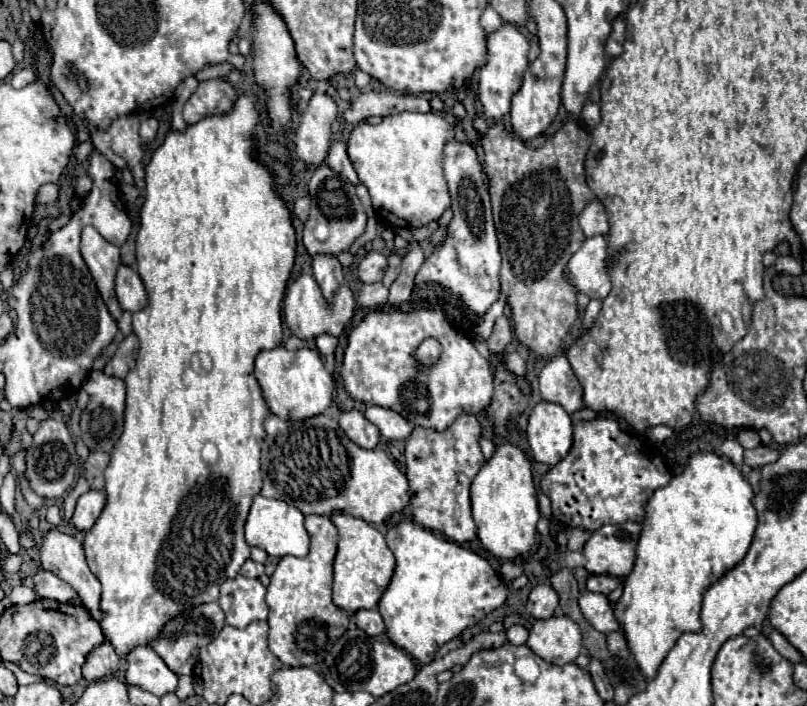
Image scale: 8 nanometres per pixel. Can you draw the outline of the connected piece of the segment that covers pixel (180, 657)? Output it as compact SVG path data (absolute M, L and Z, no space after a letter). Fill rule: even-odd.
M209 602L209 604L199 604L195 608L189 608L189 610L183 610L179 616L171 618L163 632L159 634L157 640L153 640L149 646L163 658L163 662L177 674L191 674L193 672L193 666L197 662L197 654L199 654L199 648L209 644L211 640L215 640L215 636L221 632L225 624L225 614L223 610L219 608L217 602Z

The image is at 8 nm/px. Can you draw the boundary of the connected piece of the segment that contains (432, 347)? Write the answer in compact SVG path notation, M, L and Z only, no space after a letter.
M427 338L427 340L423 340L421 346L419 346L417 352L415 352L415 356L417 356L417 360L419 360L421 366L429 366L429 364L433 364L433 362L437 360L439 354L441 354L441 346L439 346L439 342L437 342L435 338Z

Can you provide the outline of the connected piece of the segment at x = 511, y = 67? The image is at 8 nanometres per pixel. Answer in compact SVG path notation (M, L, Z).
M503 22L503 26L487 34L487 64L479 74L477 98L481 102L481 112L485 118L501 120L511 106L511 96L521 88L525 68L529 68L529 38L519 30L517 24Z

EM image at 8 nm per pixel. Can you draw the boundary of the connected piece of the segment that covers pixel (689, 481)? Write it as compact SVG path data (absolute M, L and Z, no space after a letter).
M713 452L693 454L683 474L675 476L667 486L655 490L651 500L647 500L635 568L625 580L621 600L615 604L615 616L623 626L629 650L647 680L655 676L659 664L683 632L699 632L703 592L747 554L757 528L757 512L751 500L753 490L741 470L729 458Z

